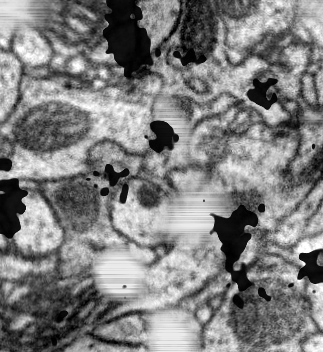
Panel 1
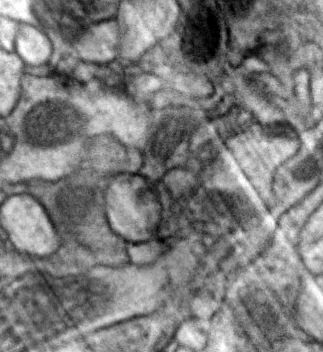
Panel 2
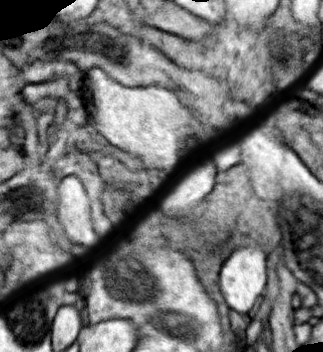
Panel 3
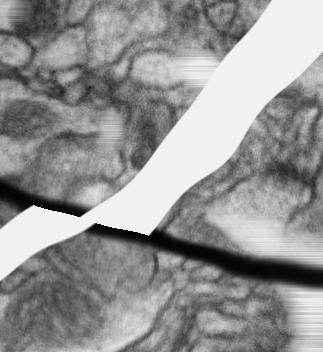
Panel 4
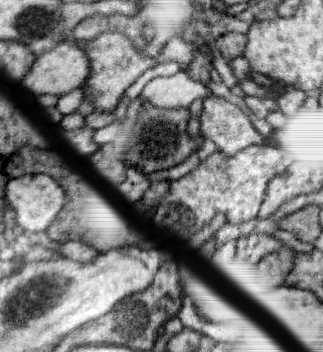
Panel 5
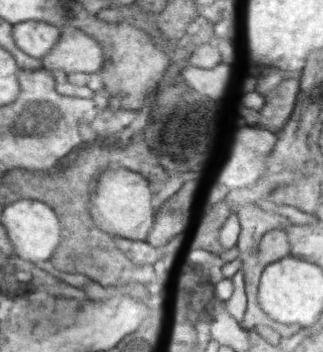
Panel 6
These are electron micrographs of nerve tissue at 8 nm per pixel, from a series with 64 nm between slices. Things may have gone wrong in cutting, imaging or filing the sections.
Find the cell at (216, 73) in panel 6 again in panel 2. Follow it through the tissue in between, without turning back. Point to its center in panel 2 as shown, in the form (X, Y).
(42, 140)

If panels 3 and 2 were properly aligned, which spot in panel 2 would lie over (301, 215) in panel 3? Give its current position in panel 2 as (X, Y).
(67, 302)

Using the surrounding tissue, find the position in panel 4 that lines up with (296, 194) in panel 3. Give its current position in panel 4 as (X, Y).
(113, 324)

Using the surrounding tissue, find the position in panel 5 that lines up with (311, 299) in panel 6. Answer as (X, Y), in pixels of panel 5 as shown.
(306, 327)

